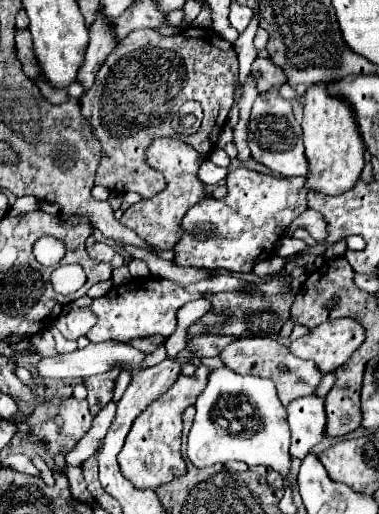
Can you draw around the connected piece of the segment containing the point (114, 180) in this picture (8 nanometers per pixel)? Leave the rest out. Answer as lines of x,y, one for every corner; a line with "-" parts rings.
187,28
185,32
165,38
155,30
135,30
127,38
123,38
115,50
107,56
101,66
93,88
81,98
81,110
93,128
95,138
99,138
103,146
101,162
95,174
95,184
109,188
111,192
137,192
141,198
151,198
165,190
165,178
161,172
151,170
145,162
145,148
157,136
171,136
171,120
177,114
179,106
187,100
197,100
203,106
205,118
201,130
191,136
183,136
183,142
191,144
199,154
207,156
217,144
217,136
227,122
227,114
233,106
233,90
237,84
239,62
233,46
221,38
217,38
211,30
203,28

